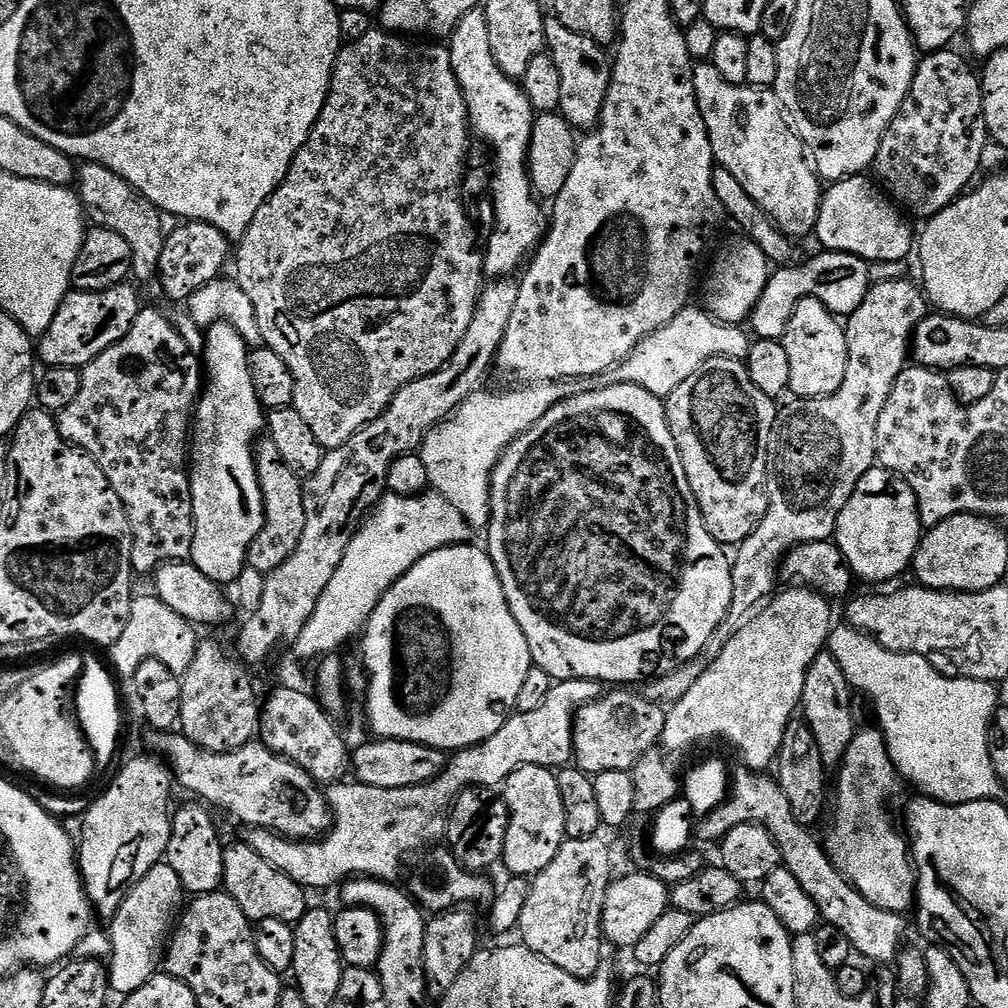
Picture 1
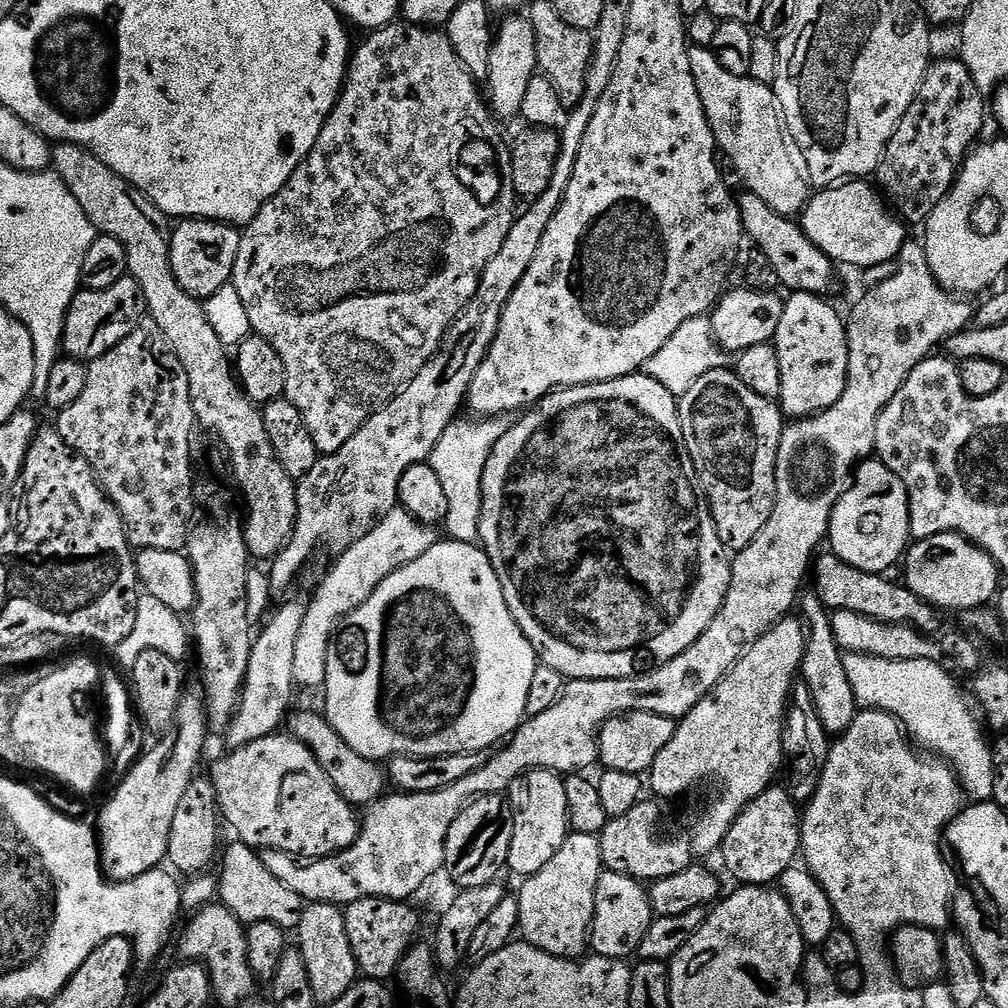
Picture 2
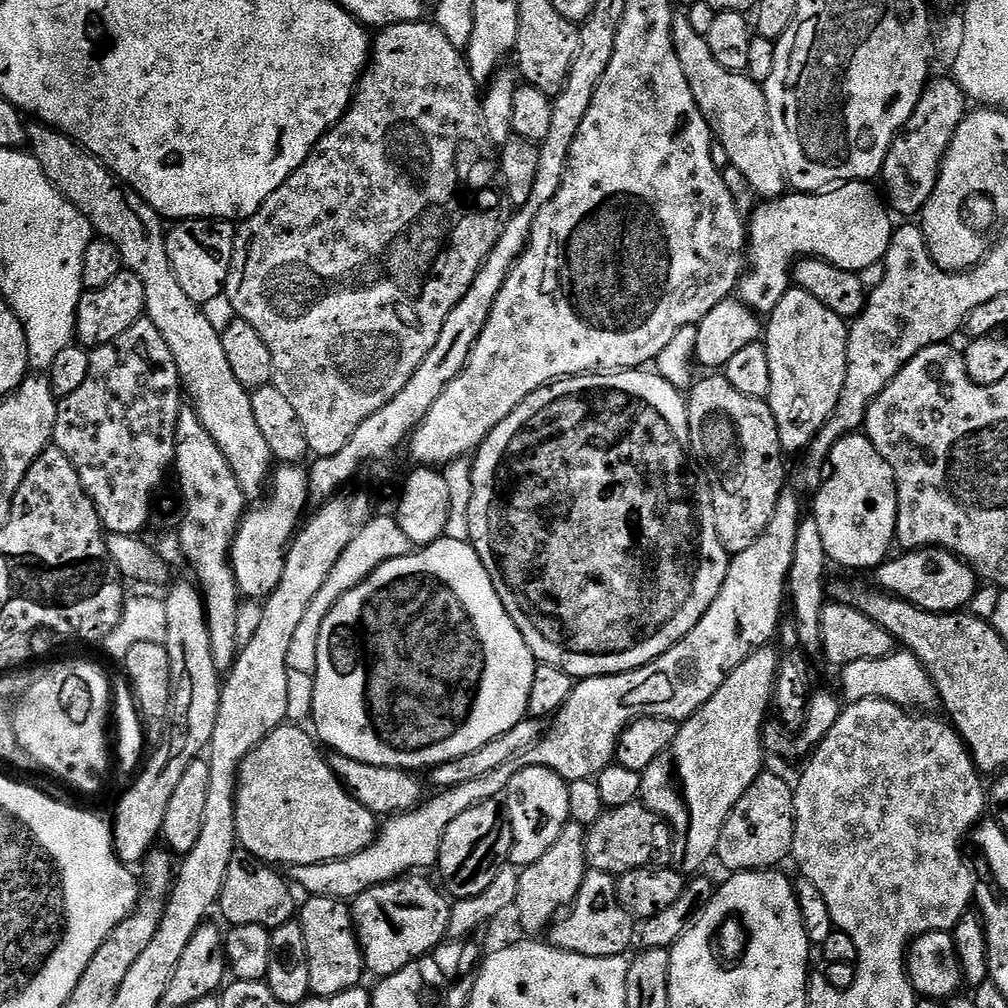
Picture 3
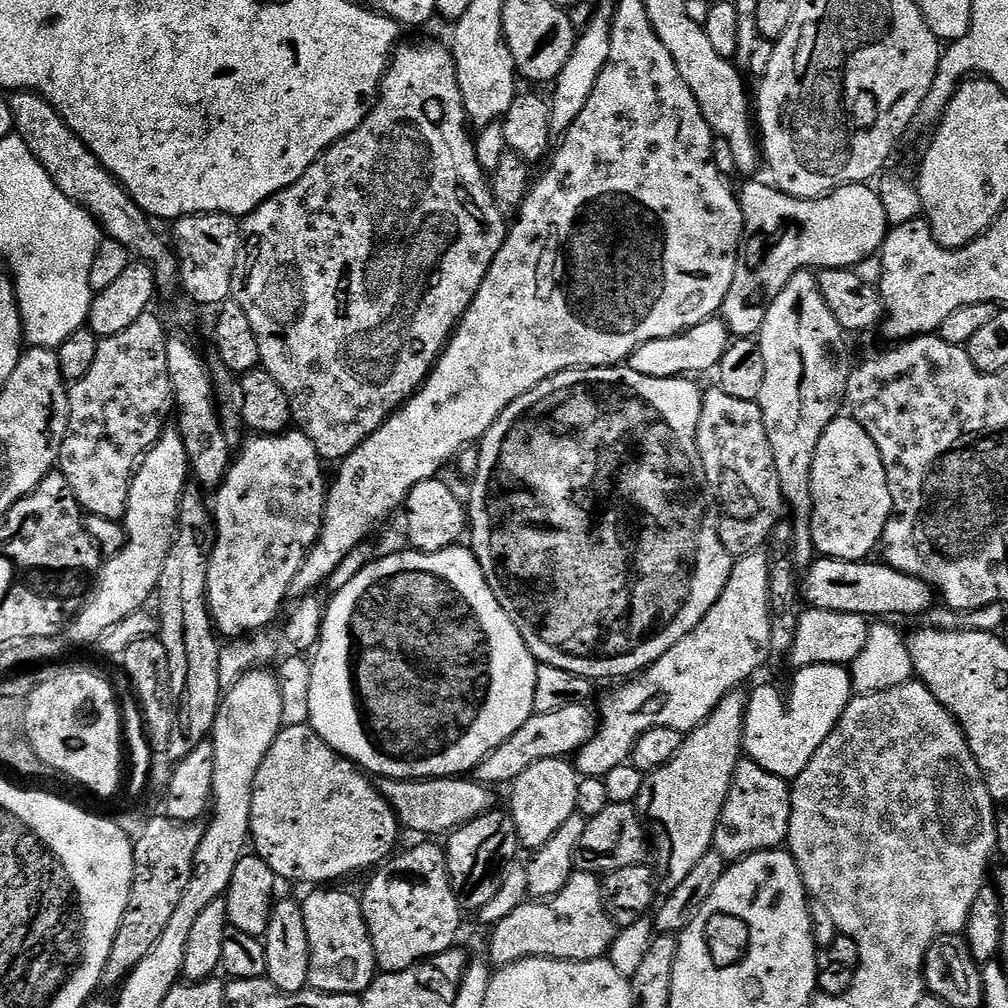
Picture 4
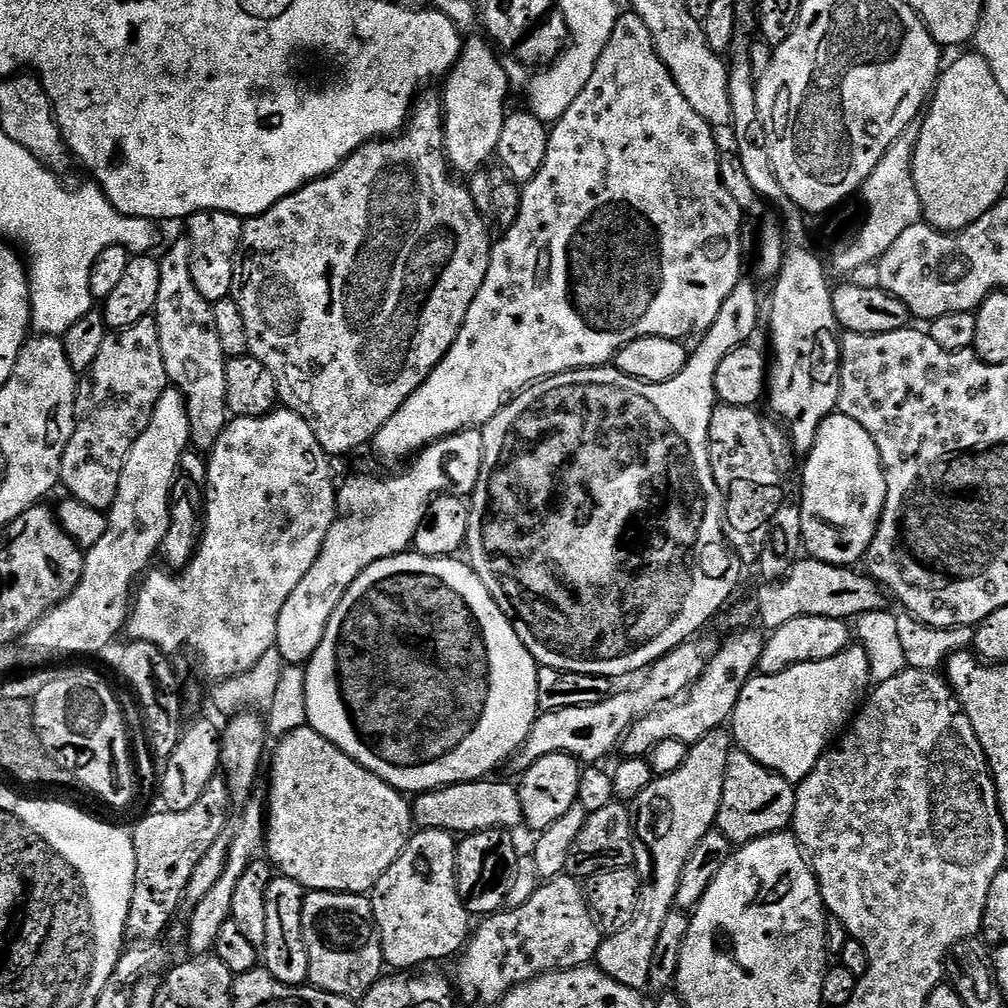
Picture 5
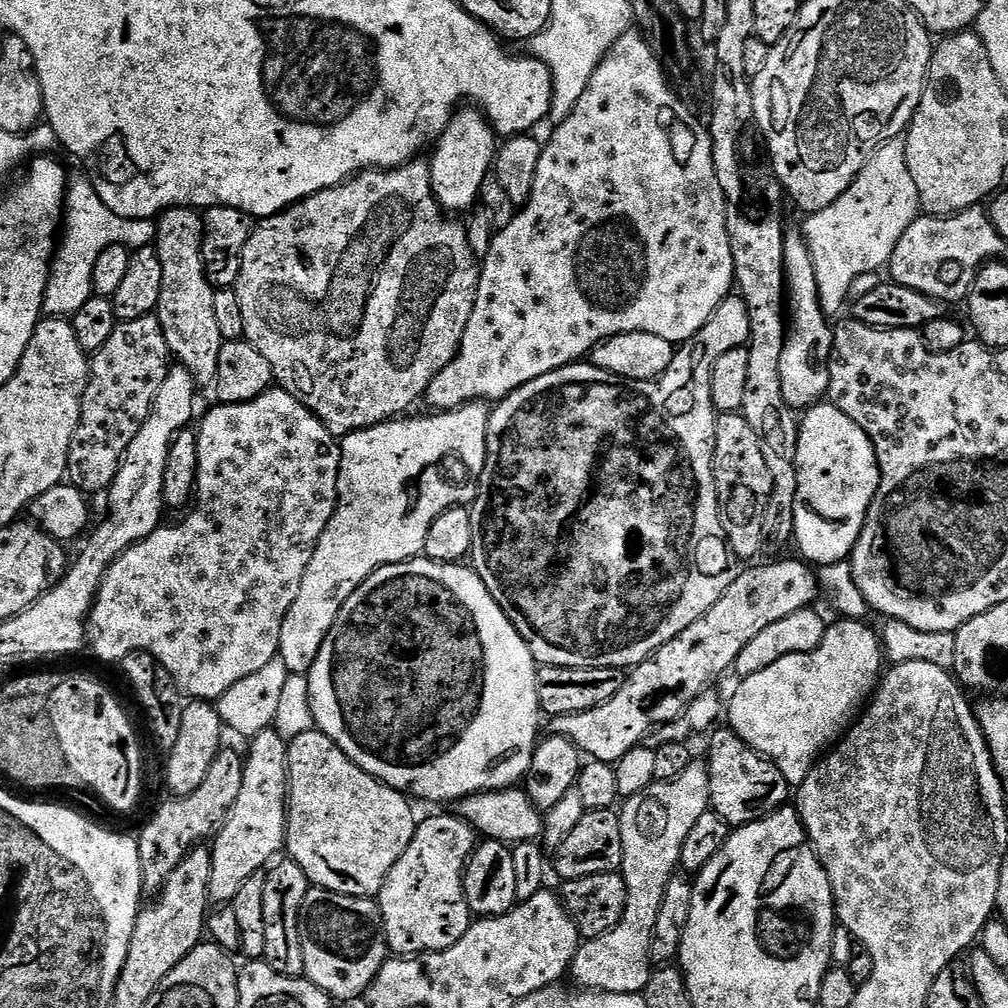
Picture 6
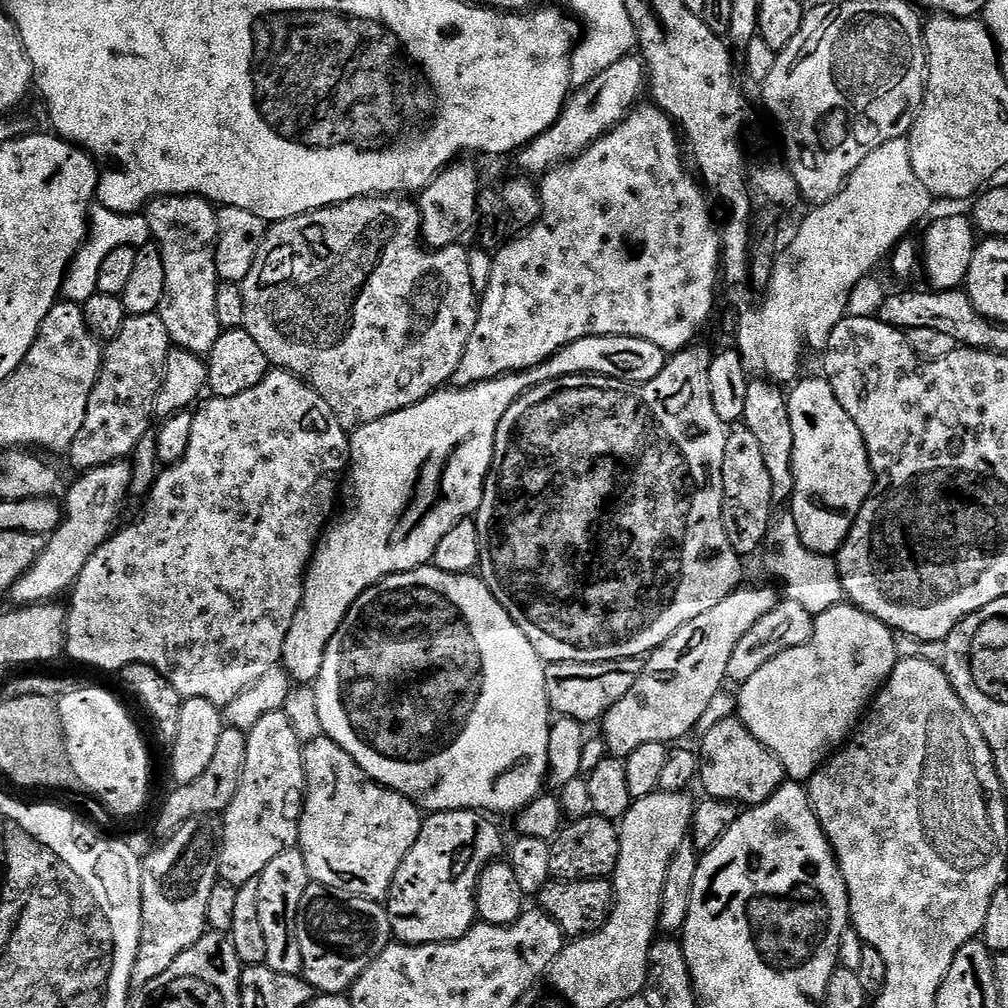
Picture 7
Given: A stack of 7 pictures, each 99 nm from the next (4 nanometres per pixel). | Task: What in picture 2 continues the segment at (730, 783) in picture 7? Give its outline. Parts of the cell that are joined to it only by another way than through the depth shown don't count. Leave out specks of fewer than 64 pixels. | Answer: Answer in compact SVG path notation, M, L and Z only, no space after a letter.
M769 786L758 798L751 800L747 806L741 810L740 817L730 826L726 838L720 843L718 856L724 859L724 868L733 876L740 880L744 886L772 886L779 881L781 874L797 863L801 855L800 850L800 817L798 804L792 800L787 787Z

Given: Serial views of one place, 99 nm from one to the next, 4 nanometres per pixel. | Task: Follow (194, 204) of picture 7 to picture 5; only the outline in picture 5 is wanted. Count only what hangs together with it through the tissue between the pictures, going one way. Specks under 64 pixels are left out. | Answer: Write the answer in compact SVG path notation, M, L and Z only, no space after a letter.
M187 239L174 241L165 250L164 256L159 257L159 262L158 302L154 315L158 326L158 342L162 346L162 362L166 362L169 385L177 388L182 398L186 398L186 414L190 414L191 447L201 454L208 454L218 442L218 438L222 438L230 419L226 402L228 360L222 350L222 342L218 342L218 329L214 327L212 305L206 298L202 298L202 294L198 294L198 286L194 286L194 277L190 274L190 246Z

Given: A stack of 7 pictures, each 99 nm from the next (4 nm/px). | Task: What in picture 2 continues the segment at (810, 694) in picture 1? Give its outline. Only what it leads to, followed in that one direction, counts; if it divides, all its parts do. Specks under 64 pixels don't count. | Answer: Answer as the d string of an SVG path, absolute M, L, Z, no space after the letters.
M808 590L799 597L798 616L804 625L804 657L800 663L799 675L809 687L813 696L818 718L829 737L835 738L850 726L858 713L856 695L850 690L850 680L846 678L845 653L841 652L832 629L832 617L815 591Z

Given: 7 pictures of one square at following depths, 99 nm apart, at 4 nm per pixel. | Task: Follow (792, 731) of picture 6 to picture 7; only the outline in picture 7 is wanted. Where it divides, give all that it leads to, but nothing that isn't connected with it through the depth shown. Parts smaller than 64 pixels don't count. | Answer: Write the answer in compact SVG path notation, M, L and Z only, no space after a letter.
M845 602L834 606L830 610L823 612L821 616L815 617L812 626L812 637L802 646L794 646L790 650L786 650L782 654L778 654L778 658L774 658L770 662L766 662L766 666L762 666L762 670L758 670L758 674L754 674L754 678L750 678L745 684L739 685L738 692L740 697L737 698L736 704L740 707L738 711L738 719L746 726L746 730L750 730L750 734L754 734L754 738L758 738L758 742L762 742L762 746L766 746L774 754L774 758L778 758L778 762L782 762L785 777L792 782L807 782L811 780L812 775L820 769L820 767L828 763L830 757L839 752L842 745L856 731L862 717L867 713L871 703L876 699L881 688L887 684L890 674L898 663L896 652L897 637L892 629L887 628L877 616L871 616L856 607L851 602Z

